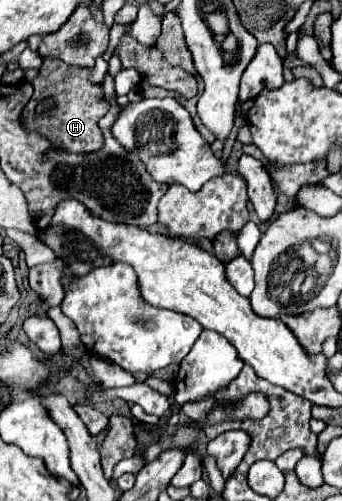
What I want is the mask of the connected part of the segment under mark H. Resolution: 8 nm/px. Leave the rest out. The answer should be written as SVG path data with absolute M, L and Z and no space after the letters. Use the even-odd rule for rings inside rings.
M43 59L43 65L39 69L39 77L33 81L35 93L31 101L23 107L23 115L19 117L23 129L35 131L43 135L53 149L61 149L63 153L95 153L103 147L103 133L97 125L97 121L109 111L109 103L105 101L105 93L101 85L95 85L89 81L93 69L85 67L71 67L65 65L59 59ZM41 97L53 97L57 109L53 115L37 115L35 107L41 101Z

